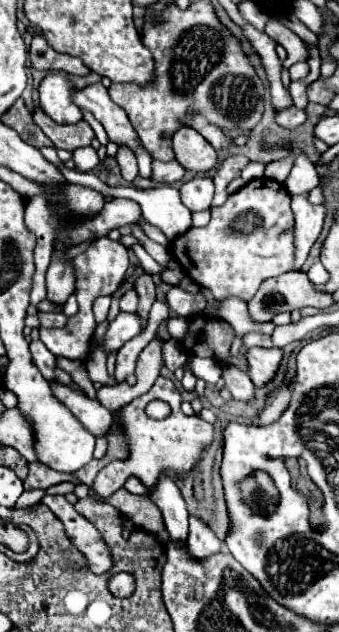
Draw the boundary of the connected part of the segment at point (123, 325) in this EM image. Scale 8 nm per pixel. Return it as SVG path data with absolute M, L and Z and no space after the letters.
M121 311L115 321L109 323L109 329L105 333L105 351L115 351L119 349L125 341L133 339L141 331L141 315L135 313L125 313Z

